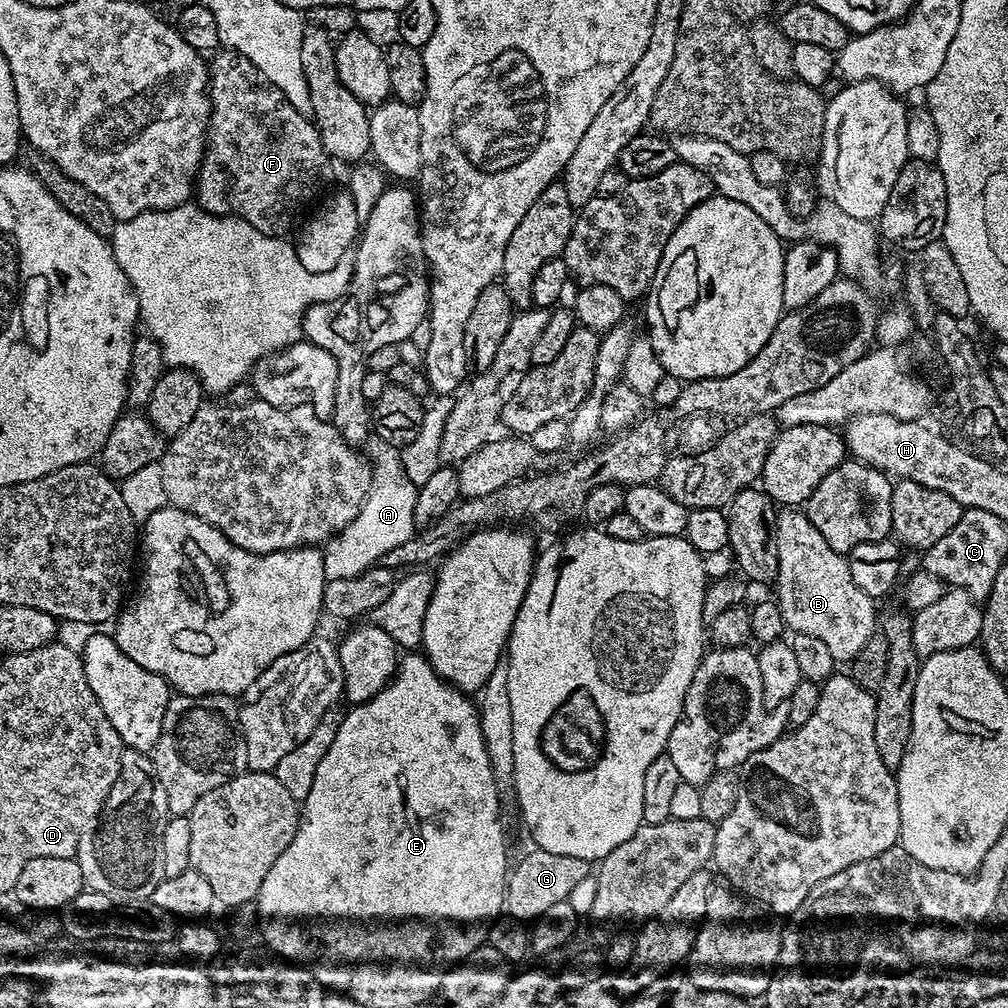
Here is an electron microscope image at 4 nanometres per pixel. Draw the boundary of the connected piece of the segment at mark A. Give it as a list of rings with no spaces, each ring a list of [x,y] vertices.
[[[379,438],[369,439],[367,448],[367,455],[374,467],[372,488],[354,522],[350,522],[323,545],[324,574],[328,580],[352,578],[373,565],[379,565],[390,550],[406,542],[418,528],[415,522],[418,488],[404,473],[401,449]]]

